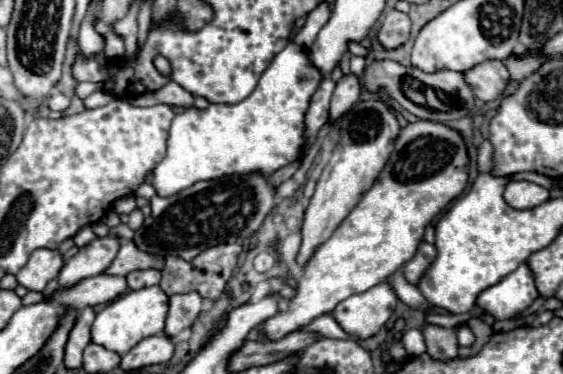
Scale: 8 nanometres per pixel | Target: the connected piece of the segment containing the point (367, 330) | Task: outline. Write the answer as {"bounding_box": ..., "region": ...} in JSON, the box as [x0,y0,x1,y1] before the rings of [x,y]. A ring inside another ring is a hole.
{"bounding_box":[330,283,398,339],"region":[[[380,283],[364,293],[352,295],[330,313],[334,321],[356,339],[374,337],[390,319],[398,299],[388,283]]]}

